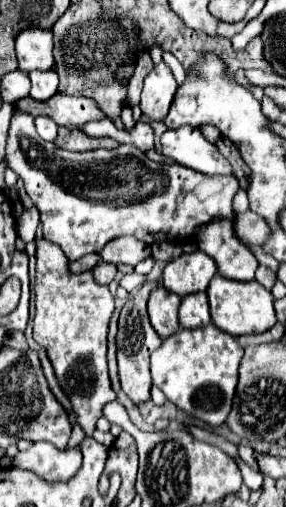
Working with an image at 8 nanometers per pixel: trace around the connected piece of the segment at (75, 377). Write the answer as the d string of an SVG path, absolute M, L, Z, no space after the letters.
M44 238L36 241L36 315L34 341L44 345L62 389L72 399L76 419L90 437L106 403L116 399L108 377L108 323L114 313L114 297L106 285L96 285L92 273L74 275L58 245Z

